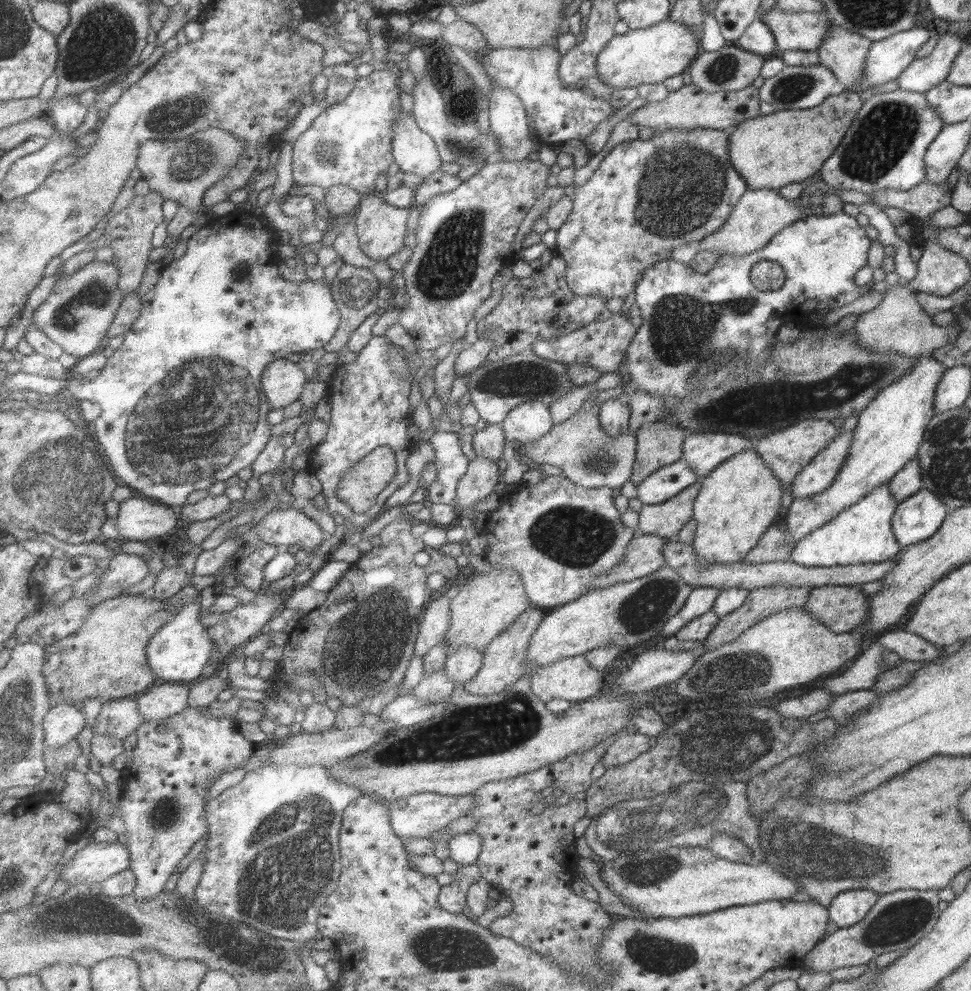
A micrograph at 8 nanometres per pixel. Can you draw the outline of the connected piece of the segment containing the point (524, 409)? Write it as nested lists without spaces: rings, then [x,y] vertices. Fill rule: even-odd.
[[[539,401],[520,404],[502,422],[508,440],[522,443],[539,440],[554,426],[550,407]]]

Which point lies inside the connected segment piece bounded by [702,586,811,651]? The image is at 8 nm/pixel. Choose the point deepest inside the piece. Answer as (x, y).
(760, 602)

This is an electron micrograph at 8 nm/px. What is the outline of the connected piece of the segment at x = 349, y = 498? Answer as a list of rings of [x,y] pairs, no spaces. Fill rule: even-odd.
[[[379,447],[370,452],[365,459],[361,459],[341,480],[337,497],[345,502],[353,514],[361,515],[375,503],[375,498],[385,490],[387,485],[397,474],[397,456],[391,447]]]

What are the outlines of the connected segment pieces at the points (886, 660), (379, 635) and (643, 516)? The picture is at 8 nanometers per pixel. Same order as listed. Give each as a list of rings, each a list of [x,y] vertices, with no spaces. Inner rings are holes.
[[[876,642],[862,652],[857,659],[841,674],[819,678],[813,685],[830,694],[840,695],[844,692],[866,689],[881,672],[900,663],[894,652],[887,650]]]
[[[407,517],[405,520],[393,521],[389,523],[386,527],[381,530],[379,536],[381,539],[381,544],[373,547],[369,552],[365,554],[361,554],[361,556],[352,563],[351,569],[345,577],[341,579],[341,582],[333,590],[328,592],[327,600],[316,608],[314,611],[310,613],[306,613],[301,619],[296,621],[293,625],[292,630],[289,632],[289,640],[286,644],[286,647],[283,650],[283,655],[281,661],[277,661],[278,669],[274,674],[270,676],[270,680],[272,680],[272,693],[269,693],[267,690],[267,696],[264,697],[261,701],[266,704],[266,718],[271,720],[275,725],[279,726],[287,726],[293,730],[299,729],[297,723],[295,722],[295,714],[297,714],[298,710],[294,708],[287,700],[285,700],[285,695],[283,694],[284,690],[293,691],[296,693],[301,693],[302,688],[298,687],[295,683],[290,683],[294,678],[292,674],[294,672],[306,672],[306,669],[310,670],[319,680],[320,683],[324,686],[325,692],[327,696],[340,699],[343,705],[347,706],[358,706],[359,703],[362,702],[364,698],[368,696],[373,696],[374,694],[379,694],[380,692],[385,692],[391,688],[395,688],[402,682],[403,678],[405,678],[405,674],[407,674],[407,668],[409,668],[409,664],[411,664],[411,660],[413,660],[413,656],[416,652],[416,643],[418,642],[418,637],[420,634],[421,624],[423,623],[423,619],[425,618],[426,608],[430,605],[431,600],[433,600],[433,590],[427,588],[427,580],[429,580],[429,576],[435,573],[441,573],[449,582],[455,581],[457,578],[457,574],[459,574],[459,566],[457,566],[457,560],[455,558],[451,558],[451,556],[447,556],[445,554],[441,554],[439,550],[428,548],[428,546],[423,545],[423,540],[421,538],[414,538],[413,534],[411,534],[411,527],[414,526],[417,522],[413,520],[413,518]],[[421,551],[426,551],[430,557],[430,563],[425,567],[419,567],[415,564],[415,556],[419,554]],[[352,592],[355,594],[355,600],[342,600],[342,596],[345,594],[349,594]]]
[[[695,481],[665,502],[642,505],[637,512],[637,533],[676,539],[679,530],[692,520],[693,500],[699,488],[699,482]]]

